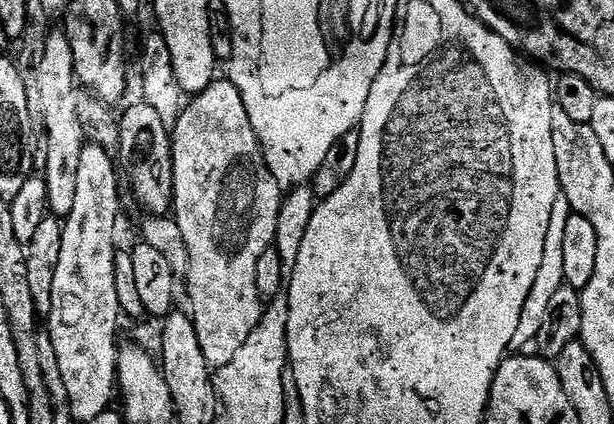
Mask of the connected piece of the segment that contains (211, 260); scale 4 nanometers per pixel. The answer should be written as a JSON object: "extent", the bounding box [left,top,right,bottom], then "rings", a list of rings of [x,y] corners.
{"extent":[170,78,285,369],"rings":[[[217,78],[205,91],[190,97],[170,133],[175,191],[173,219],[181,228],[189,252],[185,275],[187,296],[191,299],[189,315],[195,323],[205,362],[217,369],[233,362],[237,350],[245,346],[249,334],[257,330],[257,322],[263,317],[265,301],[257,290],[257,258],[274,245],[279,207],[285,196],[277,178],[267,169],[263,147],[253,130],[253,122],[249,122],[249,110],[245,110],[245,102],[241,102],[241,94],[230,79]]]}

